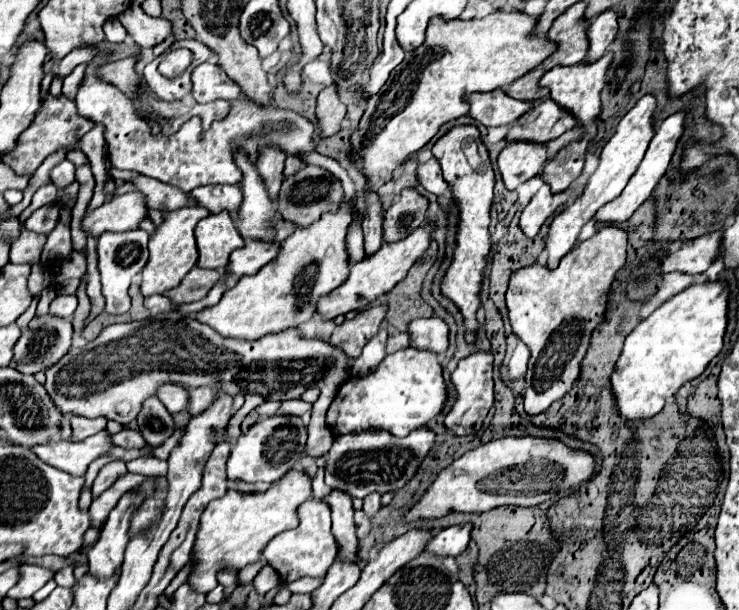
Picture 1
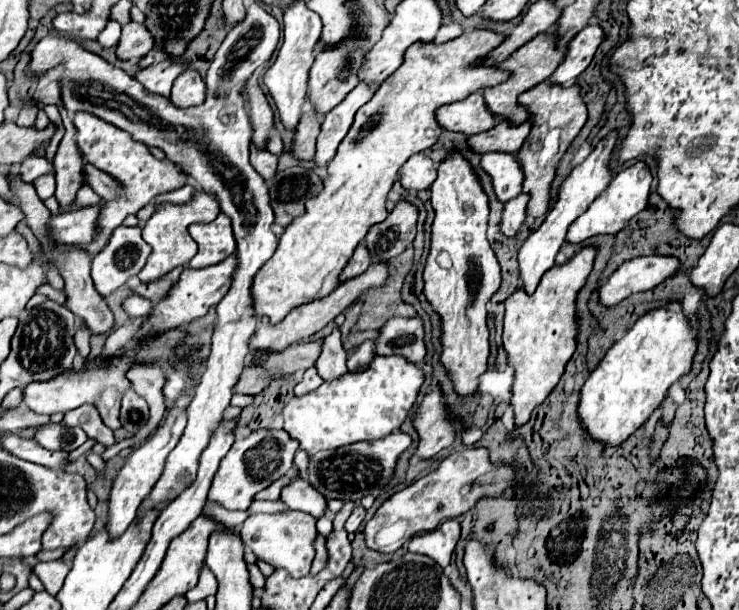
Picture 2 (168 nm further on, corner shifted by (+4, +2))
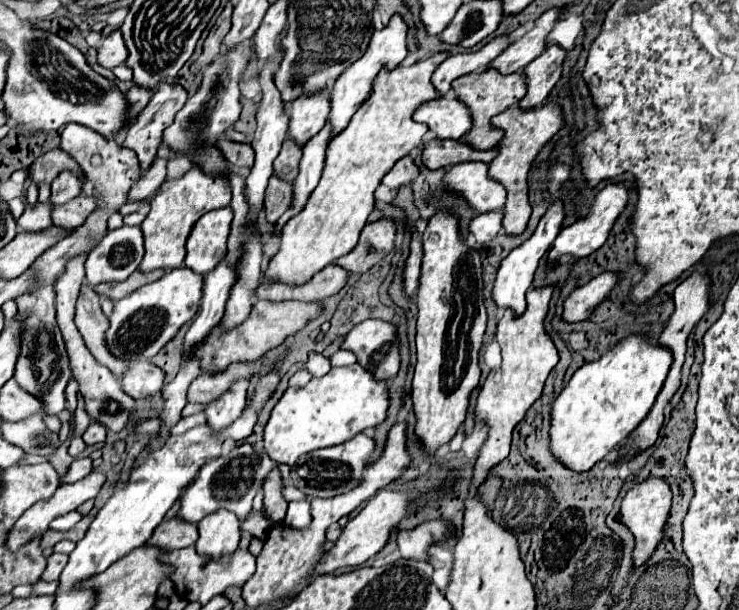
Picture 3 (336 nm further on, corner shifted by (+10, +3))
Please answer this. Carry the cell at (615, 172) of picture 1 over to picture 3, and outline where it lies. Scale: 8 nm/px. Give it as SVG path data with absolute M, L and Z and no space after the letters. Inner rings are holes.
M556 201L548 207L548 211L544 213L544 217L540 219L534 235L524 241L520 247L516 247L500 265L498 273L496 273L496 281L494 281L494 287L492 287L492 301L496 307L504 307L504 309L510 309L514 317L520 317L526 309L526 291L534 279L534 271L538 269L538 263L540 259L544 257L544 253L550 249L550 245L554 243L556 235L560 233L560 227L562 227L562 219L564 219L564 205L562 201Z

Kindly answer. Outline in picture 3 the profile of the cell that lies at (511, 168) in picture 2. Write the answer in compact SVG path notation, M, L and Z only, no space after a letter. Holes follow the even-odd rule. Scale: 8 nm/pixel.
M480 161L450 167L442 183L444 191L466 199L476 215L500 211L506 201L506 189L488 177L488 165Z

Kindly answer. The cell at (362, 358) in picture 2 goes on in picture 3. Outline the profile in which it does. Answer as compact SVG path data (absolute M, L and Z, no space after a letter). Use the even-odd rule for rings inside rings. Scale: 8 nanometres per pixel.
M338 351L338 353L334 353L334 355L330 357L330 365L332 365L332 367L350 365L350 363L354 363L354 361L356 361L356 357L354 357L352 353L348 353L348 351Z

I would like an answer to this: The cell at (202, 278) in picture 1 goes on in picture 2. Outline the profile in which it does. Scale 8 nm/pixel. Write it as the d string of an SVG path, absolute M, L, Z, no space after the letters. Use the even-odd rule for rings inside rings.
M174 268L172 272L168 272L168 274L162 276L160 280L150 282L150 284L138 284L138 286L134 286L132 290L134 290L136 294L152 300L152 302L160 302L160 298L178 282L182 270L184 270L184 268Z

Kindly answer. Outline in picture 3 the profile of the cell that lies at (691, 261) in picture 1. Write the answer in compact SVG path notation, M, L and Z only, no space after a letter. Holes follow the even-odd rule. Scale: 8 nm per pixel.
M606 271L598 277L594 277L590 283L574 289L564 301L560 319L566 323L584 321L594 311L594 307L606 299L606 295L612 291L614 283L618 283L618 281L620 281L618 273Z

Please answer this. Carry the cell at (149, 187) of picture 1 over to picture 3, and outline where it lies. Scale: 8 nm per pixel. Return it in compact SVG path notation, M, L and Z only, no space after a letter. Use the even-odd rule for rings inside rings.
M50 149L30 165L28 173L34 183L52 183L54 177L64 169L74 169L76 173L80 171L78 163L70 155L66 155L60 149Z

